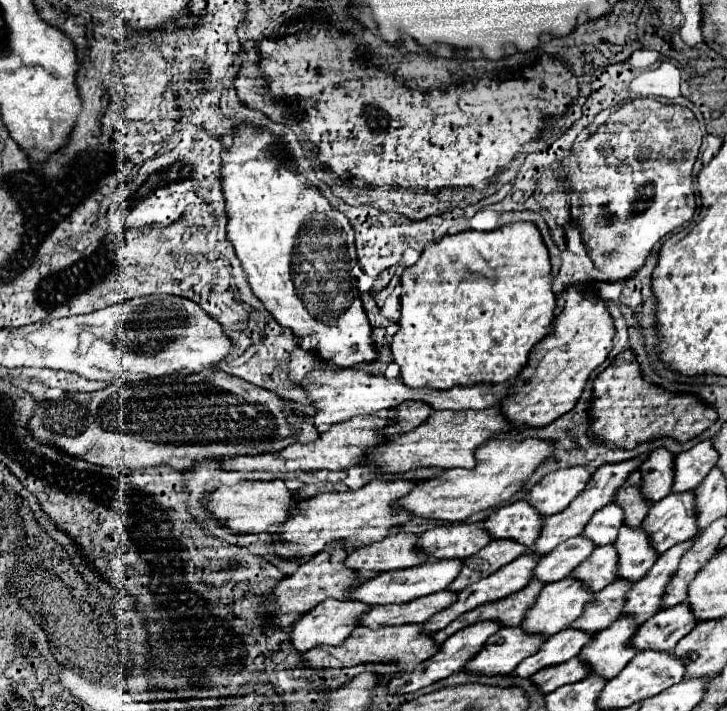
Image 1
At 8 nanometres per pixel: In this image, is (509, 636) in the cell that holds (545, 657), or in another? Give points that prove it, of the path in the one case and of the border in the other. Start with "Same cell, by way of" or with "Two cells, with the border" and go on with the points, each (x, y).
Two cells, with the border (511, 674), (524, 659), (538, 652), (538, 649), (546, 642), (548, 636)

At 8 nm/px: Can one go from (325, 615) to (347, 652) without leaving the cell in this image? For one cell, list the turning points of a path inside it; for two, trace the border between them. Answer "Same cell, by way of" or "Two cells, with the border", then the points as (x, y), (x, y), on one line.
Two cells, with the border (303, 654), (306, 651), (310, 651), (310, 649), (314, 649), (314, 647), (318, 647), (318, 645), (342, 645), (354, 632), (354, 629), (361, 626)

